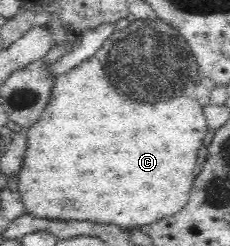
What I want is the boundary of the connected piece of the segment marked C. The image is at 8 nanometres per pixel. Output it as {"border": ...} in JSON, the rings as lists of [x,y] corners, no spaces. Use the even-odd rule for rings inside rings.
{"border":[[[156,17],[154,20],[146,18],[129,22],[128,26],[108,36],[92,56],[82,60],[81,64],[60,75],[52,84],[48,104],[46,104],[39,121],[24,132],[27,140],[27,149],[17,185],[26,212],[36,218],[90,221],[94,224],[116,224],[122,229],[138,229],[140,227],[144,228],[152,222],[162,220],[162,218],[171,217],[179,210],[182,210],[183,206],[186,206],[188,202],[190,191],[194,184],[194,168],[196,168],[198,150],[200,150],[202,140],[204,140],[204,136],[206,136],[209,129],[207,118],[203,111],[204,106],[200,105],[198,101],[198,96],[202,91],[198,85],[198,63],[190,45],[186,43],[180,32],[176,28],[172,28],[167,22]],[[146,82],[150,82],[152,90],[146,90]]]}

